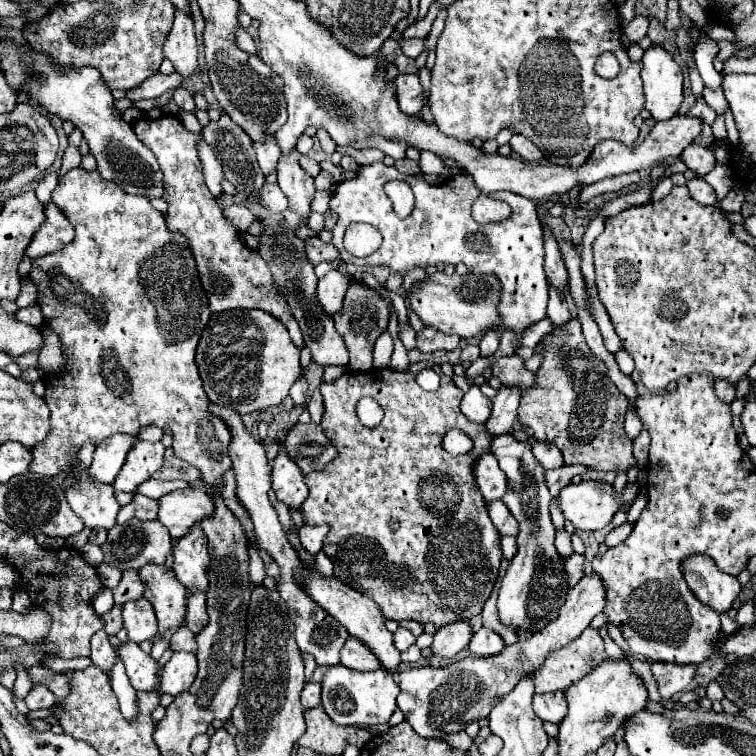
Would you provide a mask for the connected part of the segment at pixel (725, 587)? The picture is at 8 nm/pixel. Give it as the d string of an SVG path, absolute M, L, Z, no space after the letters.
M689 555L683 561L683 577L689 589L717 613L729 611L741 589L739 581L719 571L707 555Z

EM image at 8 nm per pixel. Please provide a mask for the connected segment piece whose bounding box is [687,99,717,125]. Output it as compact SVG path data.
M699 99L699 101L695 103L695 107L691 107L691 111L689 111L687 115L697 115L699 119L703 119L703 121L709 123L709 125L713 125L713 121L715 121L715 117L717 117L717 113L715 113L703 99Z

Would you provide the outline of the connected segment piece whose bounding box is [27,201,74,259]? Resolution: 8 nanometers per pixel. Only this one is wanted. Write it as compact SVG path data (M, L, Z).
M49 201L45 205L45 213L47 213L45 223L35 233L31 245L27 247L27 257L35 259L41 255L47 255L51 251L61 249L63 245L71 243L74 239L73 226L67 221L63 211L59 211L59 207L55 207L53 201Z

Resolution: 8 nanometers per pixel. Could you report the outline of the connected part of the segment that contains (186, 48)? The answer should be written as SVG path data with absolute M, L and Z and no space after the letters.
M175 11L173 27L163 45L165 57L175 65L175 71L183 77L191 77L197 67L197 39L193 31L193 19L183 11Z

